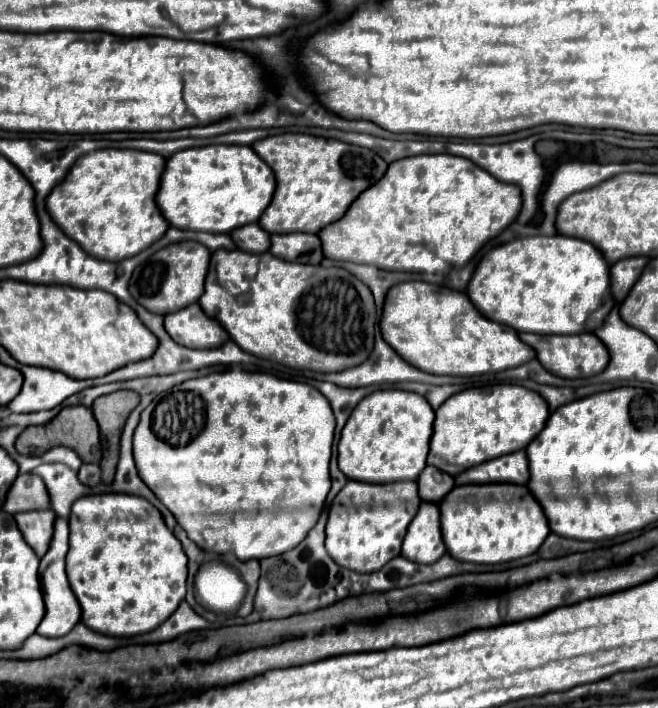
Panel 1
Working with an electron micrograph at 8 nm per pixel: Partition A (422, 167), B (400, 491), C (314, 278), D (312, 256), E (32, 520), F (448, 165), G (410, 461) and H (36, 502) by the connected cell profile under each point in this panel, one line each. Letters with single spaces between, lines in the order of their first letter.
A F
B
C
D
E
G
H

